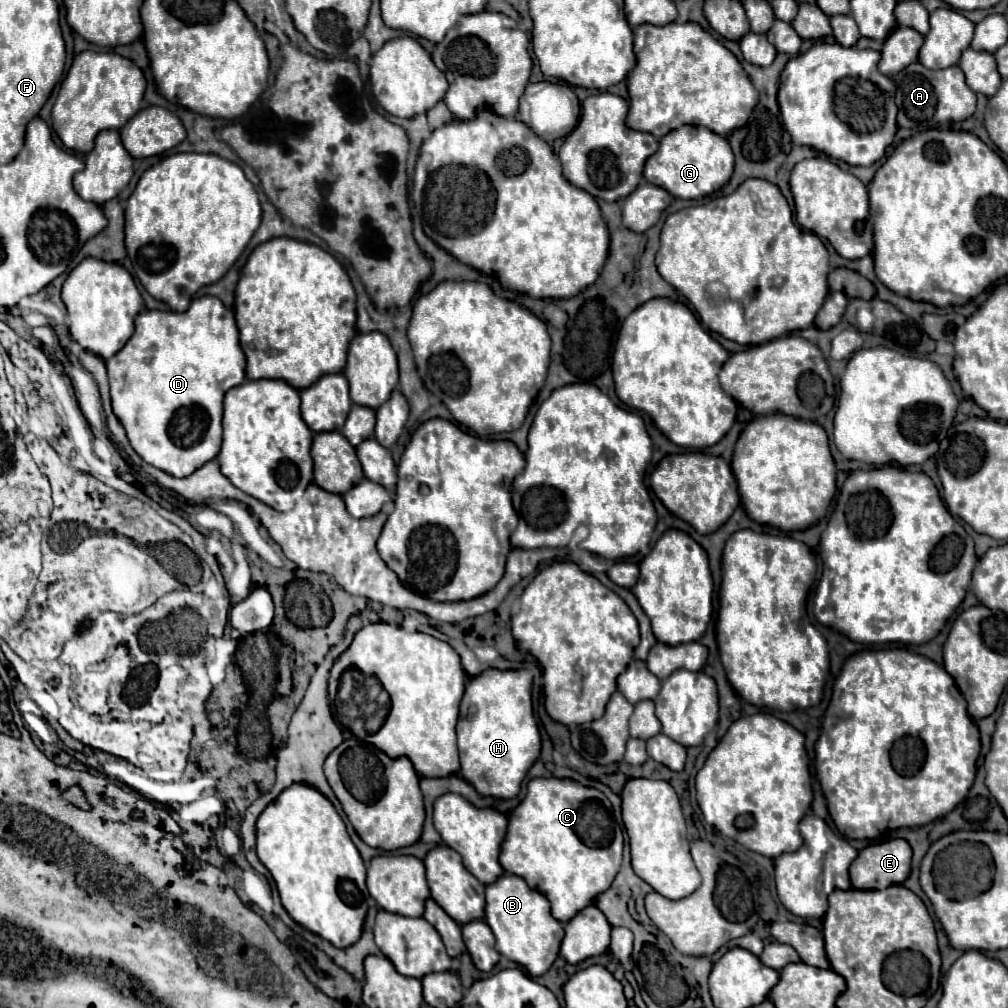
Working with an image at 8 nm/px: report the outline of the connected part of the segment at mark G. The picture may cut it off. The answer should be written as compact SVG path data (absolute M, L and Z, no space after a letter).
M684 125L660 139L660 149L646 161L644 179L664 187L678 199L700 199L722 189L734 171L734 153L728 141L704 127Z

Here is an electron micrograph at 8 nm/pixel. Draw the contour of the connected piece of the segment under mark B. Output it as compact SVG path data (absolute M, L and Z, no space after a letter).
M502 875L496 883L486 887L486 917L496 937L496 951L510 961L522 965L532 977L544 975L558 957L560 939L564 939L562 923L550 915L550 903L538 891L530 889L524 879L516 875Z

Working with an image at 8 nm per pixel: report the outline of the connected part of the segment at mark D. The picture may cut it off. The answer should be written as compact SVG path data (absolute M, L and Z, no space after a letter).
M204 295L200 299L194 299L190 309L186 313L172 313L172 311L142 311L136 317L136 331L130 337L130 341L124 345L122 351L118 351L112 359L106 361L108 367L108 377L110 377L110 395L112 395L112 409L114 415L120 419L120 423L126 429L126 435L130 439L130 445L134 447L134 451L150 465L166 471L172 477L188 477L192 475L196 469L200 469L204 463L212 461L222 445L222 399L224 393L240 383L244 383L246 379L246 355L240 347L238 341L238 327L236 327L236 319L234 319L234 311L224 307L224 303L218 297L212 295Z

